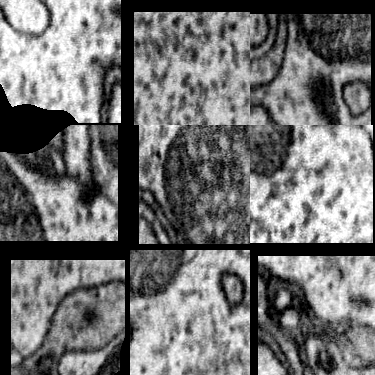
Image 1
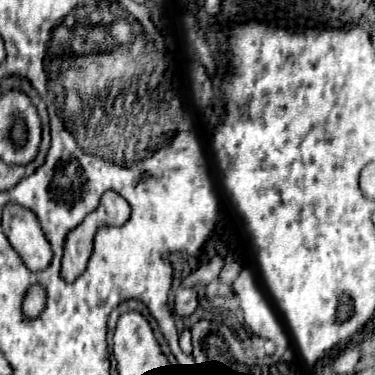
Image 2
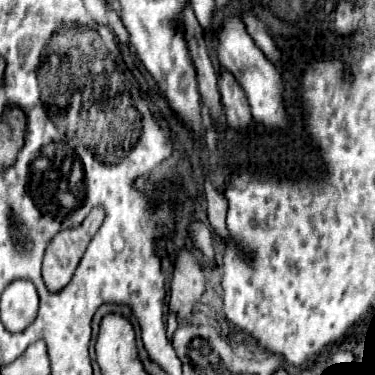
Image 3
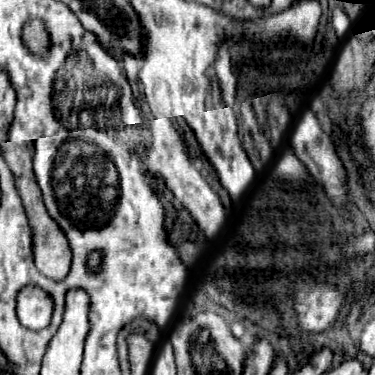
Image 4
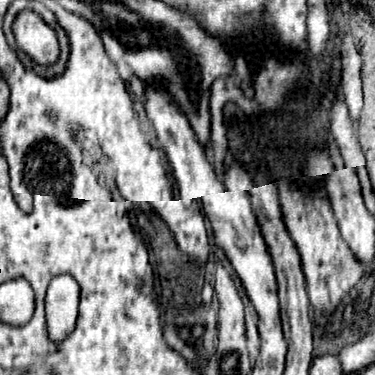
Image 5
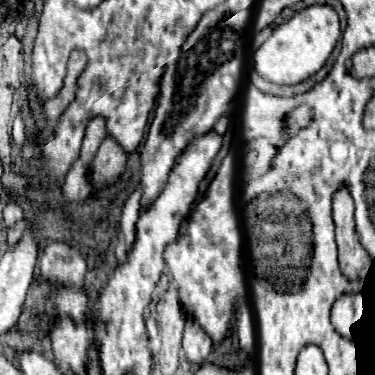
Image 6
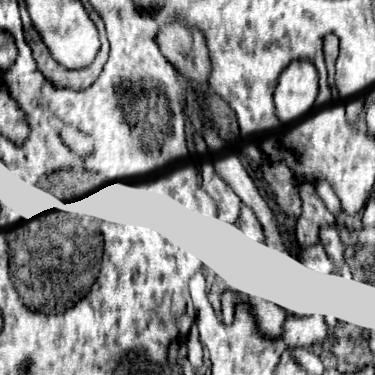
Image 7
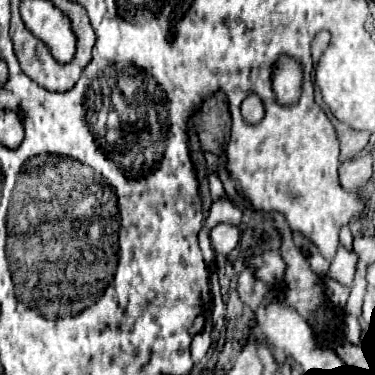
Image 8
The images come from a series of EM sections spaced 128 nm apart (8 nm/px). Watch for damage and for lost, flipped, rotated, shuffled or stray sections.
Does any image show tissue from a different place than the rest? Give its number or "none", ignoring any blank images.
none

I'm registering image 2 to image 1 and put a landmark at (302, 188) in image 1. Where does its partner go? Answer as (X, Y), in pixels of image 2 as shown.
(289, 76)

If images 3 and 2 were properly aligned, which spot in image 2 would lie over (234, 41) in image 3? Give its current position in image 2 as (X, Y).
(208, 50)

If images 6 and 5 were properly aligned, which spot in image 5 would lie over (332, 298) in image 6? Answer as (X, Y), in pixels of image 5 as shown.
(25, 292)

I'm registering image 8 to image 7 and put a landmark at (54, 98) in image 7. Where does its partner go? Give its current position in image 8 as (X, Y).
(44, 104)

